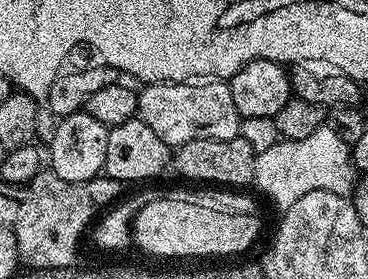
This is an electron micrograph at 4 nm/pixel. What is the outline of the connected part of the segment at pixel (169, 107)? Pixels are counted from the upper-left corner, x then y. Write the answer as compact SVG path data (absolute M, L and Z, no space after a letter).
M219 78L206 82L168 82L149 84L139 92L138 119L145 121L157 133L161 142L178 146L197 138L228 140L239 135L241 117L233 106L230 83Z

